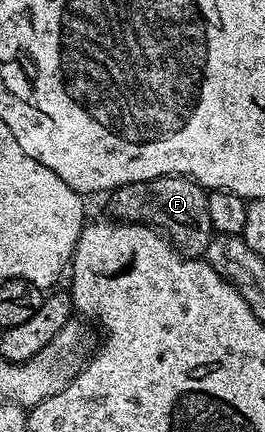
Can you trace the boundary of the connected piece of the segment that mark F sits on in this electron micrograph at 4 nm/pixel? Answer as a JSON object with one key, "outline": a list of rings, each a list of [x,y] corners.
{"outline":[[[161,175],[149,182],[131,183],[117,188],[113,196],[113,214],[122,221],[141,221],[153,225],[167,236],[183,255],[202,257],[216,234],[212,217],[208,217],[207,194],[207,188],[201,183],[195,183],[184,175]]]}

